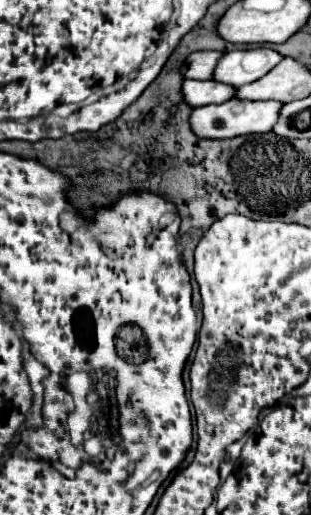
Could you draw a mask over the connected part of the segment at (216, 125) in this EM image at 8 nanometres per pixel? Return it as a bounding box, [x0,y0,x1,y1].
[189,98,283,140]

